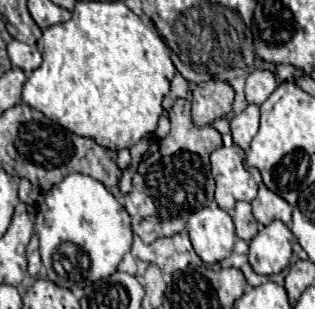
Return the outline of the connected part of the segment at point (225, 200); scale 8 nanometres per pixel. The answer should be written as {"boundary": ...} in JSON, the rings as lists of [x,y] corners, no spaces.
{"boundary":[[[219,147],[211,153],[211,175],[217,183],[215,201],[225,211],[231,211],[237,201],[253,201],[257,195],[257,183],[241,155],[237,147]]]}

